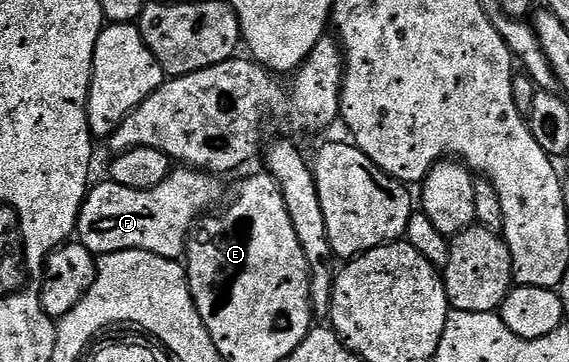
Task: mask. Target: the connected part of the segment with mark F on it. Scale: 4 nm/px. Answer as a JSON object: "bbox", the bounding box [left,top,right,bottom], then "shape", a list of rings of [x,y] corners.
{"bbox":[77,165,223,260],"shape":[[[185,165],[175,166],[156,189],[124,189],[124,185],[103,181],[99,187],[91,186],[82,203],[77,238],[95,257],[117,251],[147,251],[165,259],[181,260],[190,232],[204,213],[223,202],[222,187],[217,182],[221,183],[213,174]]]}

